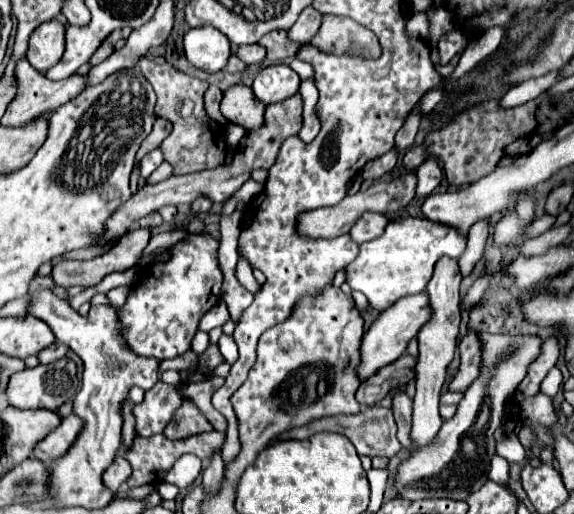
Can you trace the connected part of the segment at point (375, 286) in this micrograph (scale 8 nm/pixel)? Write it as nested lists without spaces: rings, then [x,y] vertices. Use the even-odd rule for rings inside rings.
[[[404,217],[390,221],[378,239],[360,245],[360,255],[346,267],[350,289],[362,291],[372,309],[384,311],[398,299],[426,291],[432,269],[440,257],[460,259],[466,249],[466,235],[450,225],[428,221],[426,217]]]

